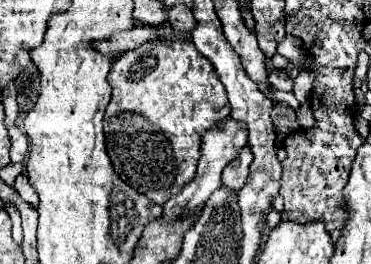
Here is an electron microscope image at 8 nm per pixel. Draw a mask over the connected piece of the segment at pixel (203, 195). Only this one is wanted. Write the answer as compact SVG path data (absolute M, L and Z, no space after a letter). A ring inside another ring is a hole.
M226 116L220 124L216 124L216 128L210 128L202 136L202 158L198 162L196 178L192 182L188 182L180 194L172 196L164 204L162 216L168 216L168 220L176 220L176 218L184 218L184 216L196 216L204 208L210 194L222 186L224 166L238 156L240 148L246 144L246 140L248 140L248 132L244 132L244 124L236 124L236 120L232 120L232 116Z

